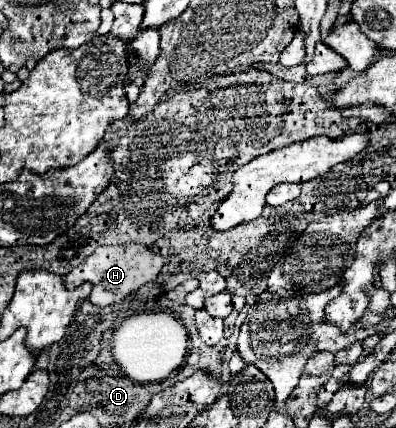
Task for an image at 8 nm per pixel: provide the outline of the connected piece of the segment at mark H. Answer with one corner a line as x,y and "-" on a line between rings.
125,243
125,245
113,245
113,247
97,247
89,257
83,259
77,267
73,267
65,277
65,287
75,289
77,285
91,281
93,291
89,301
93,305
109,305
125,299
139,287
143,287
149,281
155,281
163,267
163,257
159,253
153,253
149,247
139,243

